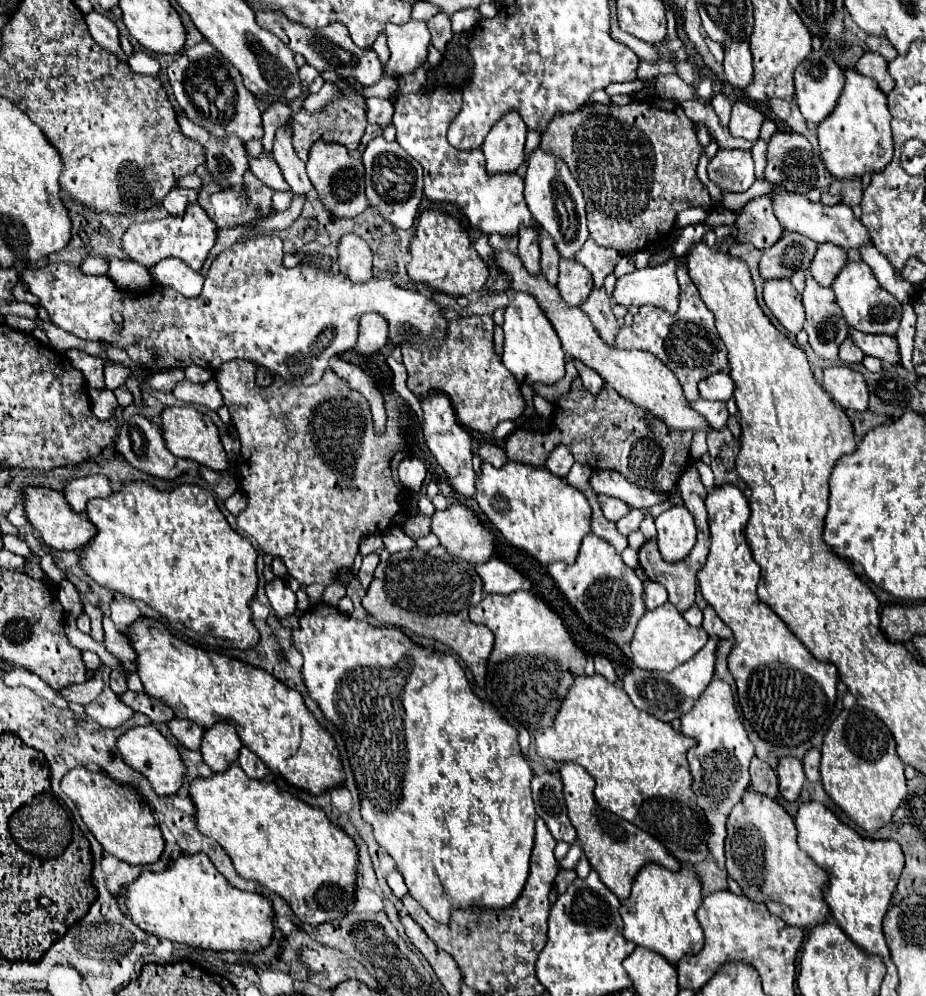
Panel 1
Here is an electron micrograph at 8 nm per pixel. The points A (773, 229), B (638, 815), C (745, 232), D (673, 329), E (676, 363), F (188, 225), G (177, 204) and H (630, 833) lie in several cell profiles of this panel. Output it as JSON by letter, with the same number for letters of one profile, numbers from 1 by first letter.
{"A":1,"B":2,"C":1,"D":3,"E":3,"F":4,"G":5,"H":6}

